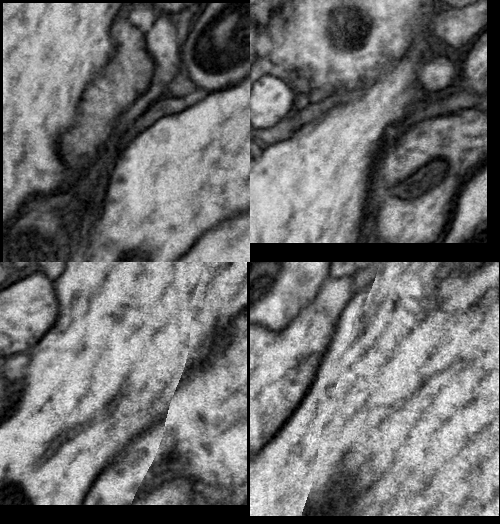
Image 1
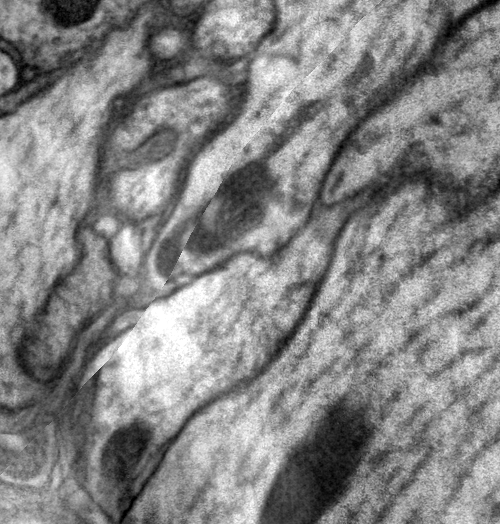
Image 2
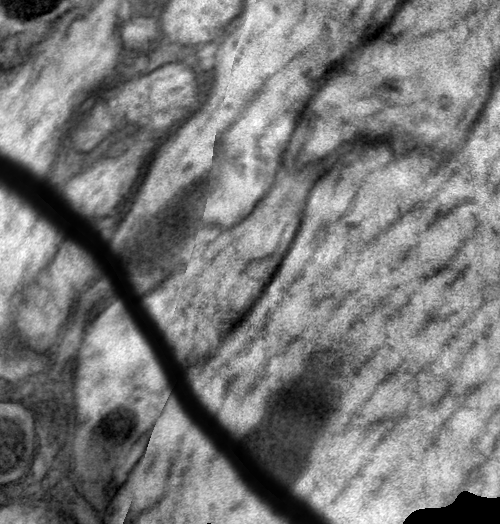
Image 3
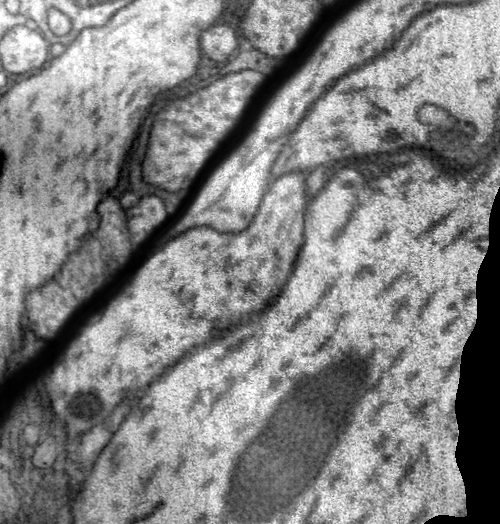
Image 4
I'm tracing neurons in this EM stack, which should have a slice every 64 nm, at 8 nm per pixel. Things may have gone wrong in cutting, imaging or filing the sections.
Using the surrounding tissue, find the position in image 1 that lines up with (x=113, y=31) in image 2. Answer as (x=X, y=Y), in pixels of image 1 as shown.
(x=388, y=60)

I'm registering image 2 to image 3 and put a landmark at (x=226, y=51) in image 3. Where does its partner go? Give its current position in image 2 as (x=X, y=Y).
(x=260, y=65)

